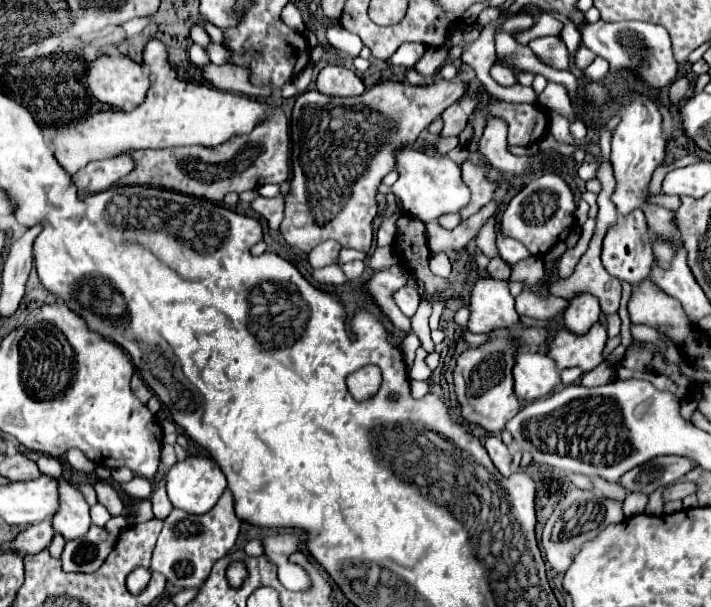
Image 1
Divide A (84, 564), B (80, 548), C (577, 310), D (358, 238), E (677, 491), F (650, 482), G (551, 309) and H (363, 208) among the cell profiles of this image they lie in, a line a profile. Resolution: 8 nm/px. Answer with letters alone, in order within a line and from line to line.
A B
C
D H
E
F
G

